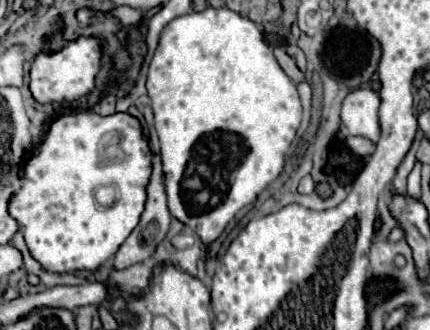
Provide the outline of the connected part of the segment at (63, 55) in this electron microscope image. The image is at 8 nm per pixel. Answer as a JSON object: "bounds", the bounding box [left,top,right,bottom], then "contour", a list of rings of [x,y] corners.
{"bounds":[30,36,104,104],"contour":[[[80,36],[70,40],[62,50],[52,52],[48,48],[34,56],[30,66],[30,92],[38,104],[48,102],[74,102],[94,90],[94,80],[102,66],[104,40],[98,36]]]}

